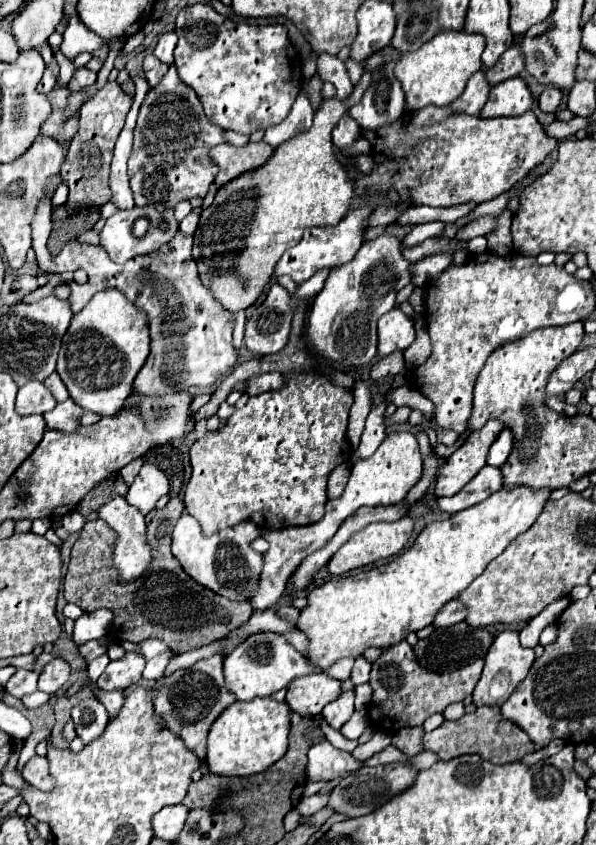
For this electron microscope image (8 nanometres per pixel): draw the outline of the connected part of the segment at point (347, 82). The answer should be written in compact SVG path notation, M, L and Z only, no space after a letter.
M328 53L318 55L318 73L324 82L334 83L337 97L344 99L352 93L354 85L349 78L345 64L336 57Z

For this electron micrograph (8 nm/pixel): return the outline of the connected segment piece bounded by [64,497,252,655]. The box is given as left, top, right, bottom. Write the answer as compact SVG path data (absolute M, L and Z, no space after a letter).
M170 499L164 509L154 509L146 515L148 541L152 545L152 565L142 577L130 583L116 583L112 579L112 545L114 533L102 519L86 521L80 531L78 541L72 547L72 557L68 563L68 573L64 577L64 597L68 603L80 605L86 613L100 607L114 611L112 639L116 641L144 641L160 639L176 655L192 651L196 647L208 645L216 639L228 635L228 631L246 623L252 615L248 601L232 601L216 595L214 591L196 583L170 553L170 537L176 521L184 511L182 499Z

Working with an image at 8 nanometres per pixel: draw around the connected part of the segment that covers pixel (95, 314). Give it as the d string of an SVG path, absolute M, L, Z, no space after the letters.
M114 289L96 293L88 305L72 317L72 323L62 339L58 357L58 375L74 403L84 411L98 415L116 415L124 399L132 393L132 381L150 353L150 337L146 315L132 307L124 295Z

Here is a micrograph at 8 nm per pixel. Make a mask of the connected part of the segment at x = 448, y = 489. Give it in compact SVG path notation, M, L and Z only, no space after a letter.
M490 419L482 429L468 435L462 447L458 447L442 465L434 493L438 497L450 497L458 493L484 465L496 435L506 427L502 419Z

